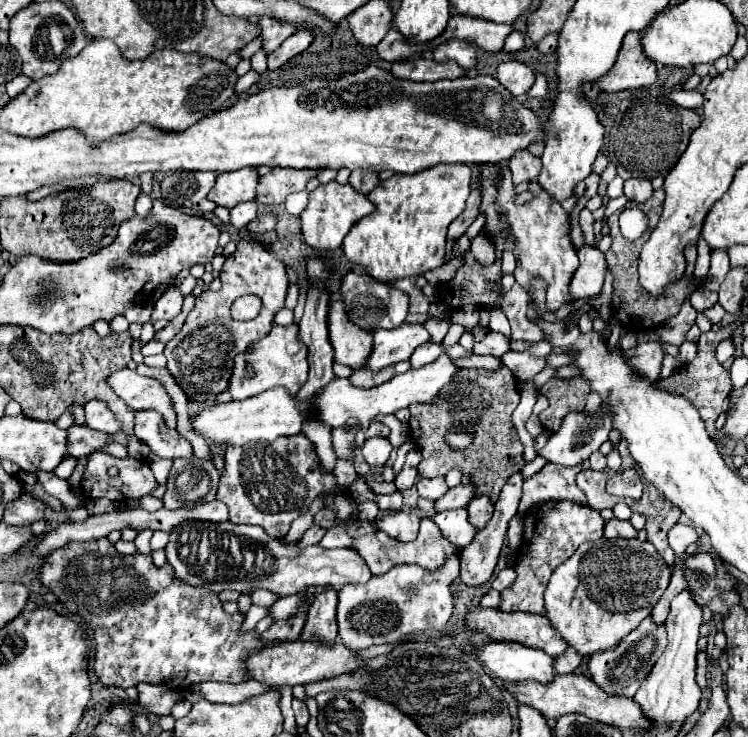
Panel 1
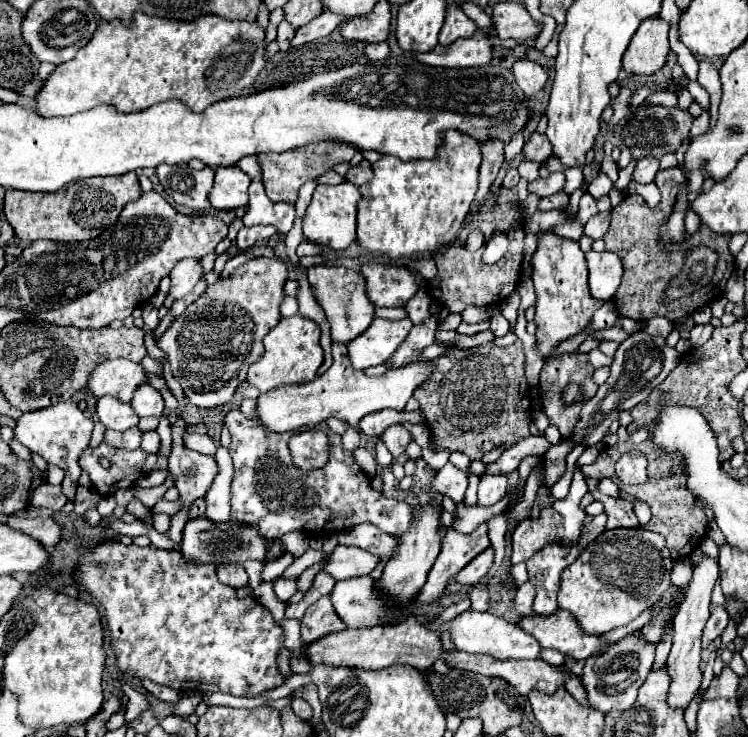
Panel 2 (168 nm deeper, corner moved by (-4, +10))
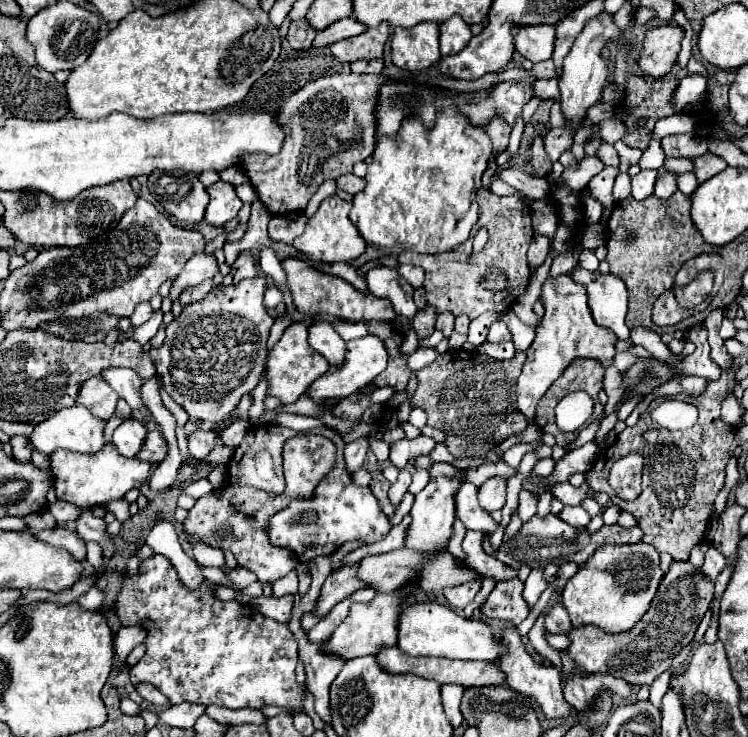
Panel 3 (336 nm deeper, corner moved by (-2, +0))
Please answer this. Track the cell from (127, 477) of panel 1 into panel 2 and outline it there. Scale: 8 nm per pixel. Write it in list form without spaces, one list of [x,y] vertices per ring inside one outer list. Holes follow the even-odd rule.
[[[102,443],[98,447],[84,449],[78,463],[88,473],[92,485],[100,491],[100,495],[112,495],[118,487],[132,487],[138,477],[150,473],[156,465],[156,455],[150,455],[144,449],[124,451]],[[102,455],[110,463],[108,467],[100,463]]]

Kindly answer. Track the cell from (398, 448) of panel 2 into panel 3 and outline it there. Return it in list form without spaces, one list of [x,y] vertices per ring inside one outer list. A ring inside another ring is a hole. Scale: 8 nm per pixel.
[[[416,437],[416,439],[400,439],[400,441],[394,441],[390,445],[390,463],[398,469],[404,469],[410,459],[418,457],[418,455],[428,455],[432,449],[434,449],[436,441],[430,439],[430,437]]]

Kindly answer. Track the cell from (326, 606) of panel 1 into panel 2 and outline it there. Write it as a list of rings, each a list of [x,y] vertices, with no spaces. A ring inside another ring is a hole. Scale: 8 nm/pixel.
[[[320,597],[302,617],[302,643],[308,645],[308,641],[316,641],[316,637],[326,637],[340,629],[346,629],[346,625],[336,615],[330,597]]]

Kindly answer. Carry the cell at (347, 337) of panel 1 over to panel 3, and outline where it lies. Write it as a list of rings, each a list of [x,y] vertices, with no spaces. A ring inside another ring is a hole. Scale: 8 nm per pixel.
[[[286,259],[286,261],[282,261],[282,267],[288,275],[288,287],[292,291],[294,305],[308,321],[314,321],[314,317],[322,317],[322,315],[332,315],[332,317],[338,317],[340,321],[350,321],[350,323],[358,323],[358,321],[368,323],[374,319],[394,321],[394,317],[396,317],[394,309],[384,299],[378,299],[370,293],[362,293],[362,291],[354,289],[348,281],[334,277],[334,275],[326,275],[326,273],[306,265],[304,261]]]

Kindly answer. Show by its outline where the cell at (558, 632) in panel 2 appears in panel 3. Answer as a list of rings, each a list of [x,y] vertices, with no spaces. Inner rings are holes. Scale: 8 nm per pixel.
[[[674,561],[646,615],[622,635],[606,635],[598,631],[598,627],[590,625],[570,629],[566,633],[570,637],[570,645],[566,649],[568,657],[585,674],[610,673],[626,681],[634,681],[638,687],[650,685],[654,677],[670,667],[674,655],[678,655],[680,649],[692,641],[694,631],[712,601],[714,583],[706,583],[706,579],[702,581],[698,571],[700,569],[694,569],[690,563]]]

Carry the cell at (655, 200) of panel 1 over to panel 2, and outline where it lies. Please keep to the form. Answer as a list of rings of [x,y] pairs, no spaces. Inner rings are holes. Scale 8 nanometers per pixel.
[[[672,167],[672,169],[666,169],[666,171],[658,171],[656,185],[658,185],[658,189],[662,193],[662,201],[656,207],[648,207],[646,201],[640,195],[626,195],[620,201],[620,205],[616,205],[612,209],[612,213],[610,213],[612,215],[610,229],[604,235],[606,251],[616,253],[622,259],[622,265],[624,265],[624,277],[622,277],[618,293],[614,297],[614,305],[618,309],[618,313],[628,317],[628,319],[648,321],[648,319],[654,319],[654,317],[666,317],[668,321],[676,323],[682,317],[692,315],[698,307],[708,305],[710,303],[710,291],[714,291],[716,287],[722,289],[722,285],[724,285],[722,281],[718,283],[718,279],[714,277],[712,287],[698,289],[696,295],[686,295],[686,297],[682,297],[678,301],[672,301],[672,303],[666,303],[662,299],[668,281],[682,269],[682,257],[694,245],[706,245],[706,247],[712,247],[712,249],[718,251],[720,261],[718,261],[718,267],[716,267],[716,275],[724,275],[726,277],[728,261],[732,261],[732,259],[728,259],[728,253],[730,253],[728,251],[728,237],[710,231],[706,225],[700,225],[698,231],[688,241],[668,243],[668,245],[660,243],[660,229],[662,229],[664,221],[668,221],[668,217],[672,213],[672,205],[674,205],[676,195],[678,195],[678,191],[680,191],[684,181],[686,181],[686,177],[684,177],[684,173],[678,167]]]

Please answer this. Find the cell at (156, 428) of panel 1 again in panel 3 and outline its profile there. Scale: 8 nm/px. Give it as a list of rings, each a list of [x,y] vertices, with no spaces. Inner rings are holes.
[[[110,369],[102,373],[106,381],[114,387],[114,391],[132,407],[132,409],[142,409],[142,397],[140,397],[140,387],[142,379],[138,379],[136,371],[130,369]]]

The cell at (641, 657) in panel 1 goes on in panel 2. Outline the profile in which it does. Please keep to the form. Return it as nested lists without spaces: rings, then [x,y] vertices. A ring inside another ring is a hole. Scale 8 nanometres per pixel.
[[[634,631],[634,633],[626,635],[624,639],[620,639],[616,645],[610,645],[604,655],[586,659],[580,679],[582,679],[582,687],[586,689],[590,707],[594,707],[602,713],[610,713],[610,711],[622,713],[622,711],[630,709],[638,697],[640,685],[646,681],[646,677],[652,669],[654,649],[656,649],[654,645],[646,643],[644,637],[638,631]]]

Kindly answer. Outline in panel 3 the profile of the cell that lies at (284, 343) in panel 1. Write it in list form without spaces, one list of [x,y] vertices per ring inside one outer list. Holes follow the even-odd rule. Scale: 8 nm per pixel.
[[[294,321],[280,341],[268,351],[266,359],[266,383],[268,383],[268,395],[280,399],[282,403],[294,403],[306,389],[314,383],[314,379],[322,377],[328,371],[328,363],[322,355],[318,355],[310,343],[308,343],[308,327],[300,321]]]

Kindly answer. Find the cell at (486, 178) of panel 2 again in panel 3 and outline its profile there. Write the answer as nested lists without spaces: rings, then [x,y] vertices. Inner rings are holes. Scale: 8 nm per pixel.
[[[494,119],[484,127],[486,135],[492,141],[492,159],[496,159],[506,147],[508,147],[508,137],[510,137],[510,127],[506,127],[506,123],[502,123],[502,119]]]

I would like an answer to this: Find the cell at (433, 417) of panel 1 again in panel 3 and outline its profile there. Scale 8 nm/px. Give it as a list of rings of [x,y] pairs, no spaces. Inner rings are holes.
[[[450,349],[418,371],[418,387],[410,403],[428,413],[428,425],[444,431],[444,445],[452,457],[482,459],[504,439],[522,433],[528,427],[514,399],[514,383],[524,359],[526,353],[522,351],[518,351],[510,361],[498,361],[488,355]]]

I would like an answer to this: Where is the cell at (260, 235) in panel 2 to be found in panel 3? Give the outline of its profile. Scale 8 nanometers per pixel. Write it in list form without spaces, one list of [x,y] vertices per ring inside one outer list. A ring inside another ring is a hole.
[[[242,251],[242,253],[238,255],[238,259],[234,261],[230,273],[224,277],[222,285],[234,285],[234,283],[238,283],[238,281],[242,281],[242,279],[256,277],[256,275],[258,275],[258,271],[256,271],[256,261],[254,261],[252,253],[250,253],[250,251]]]

